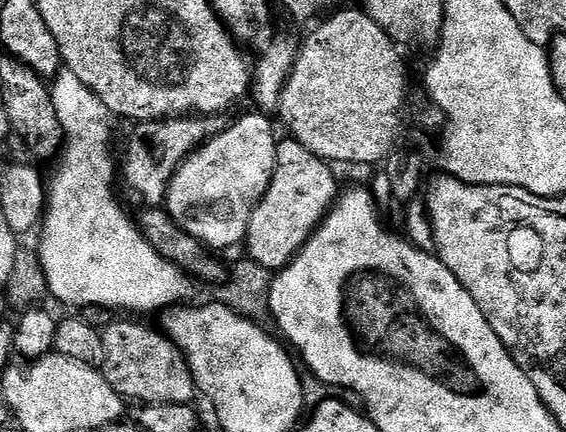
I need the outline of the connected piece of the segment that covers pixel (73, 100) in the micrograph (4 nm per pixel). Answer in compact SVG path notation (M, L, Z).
M68 69L62 70L61 74L56 76L52 80L51 83L51 90L53 93L53 100L55 101L55 113L59 113L59 121L61 122L61 127L65 130L65 142L63 144L63 150L60 152L59 160L61 159L61 164L57 167L57 176L54 177L53 183L51 179L51 186L48 188L47 191L47 206L45 208L45 213L43 216L44 222L47 224L49 222L49 231L45 231L41 235L41 247L39 246L39 254L41 257L41 264L43 265L43 273L45 274L45 286L47 288L48 294L50 296L54 295L55 298L58 299L61 303L66 303L67 306L73 307L76 303L85 303L84 305L104 305L106 308L114 309L113 307L118 307L121 310L121 313L129 313L125 311L157 311L156 313L164 312L166 309L172 309L178 305L185 305L190 302L189 299L193 295L193 286L195 286L194 280L190 278L186 272L182 271L181 268L176 267L171 261L167 261L165 258L162 257L159 252L152 250L149 246L149 242L146 241L144 235L141 233L140 226L136 222L133 223L129 220L129 215L125 211L121 211L121 207L117 204L117 199L113 196L113 123L114 120L111 118L109 114L109 110L103 105L103 101L99 101L99 97L93 90L85 85L83 81L79 81L79 77L75 75L75 73L71 73Z

